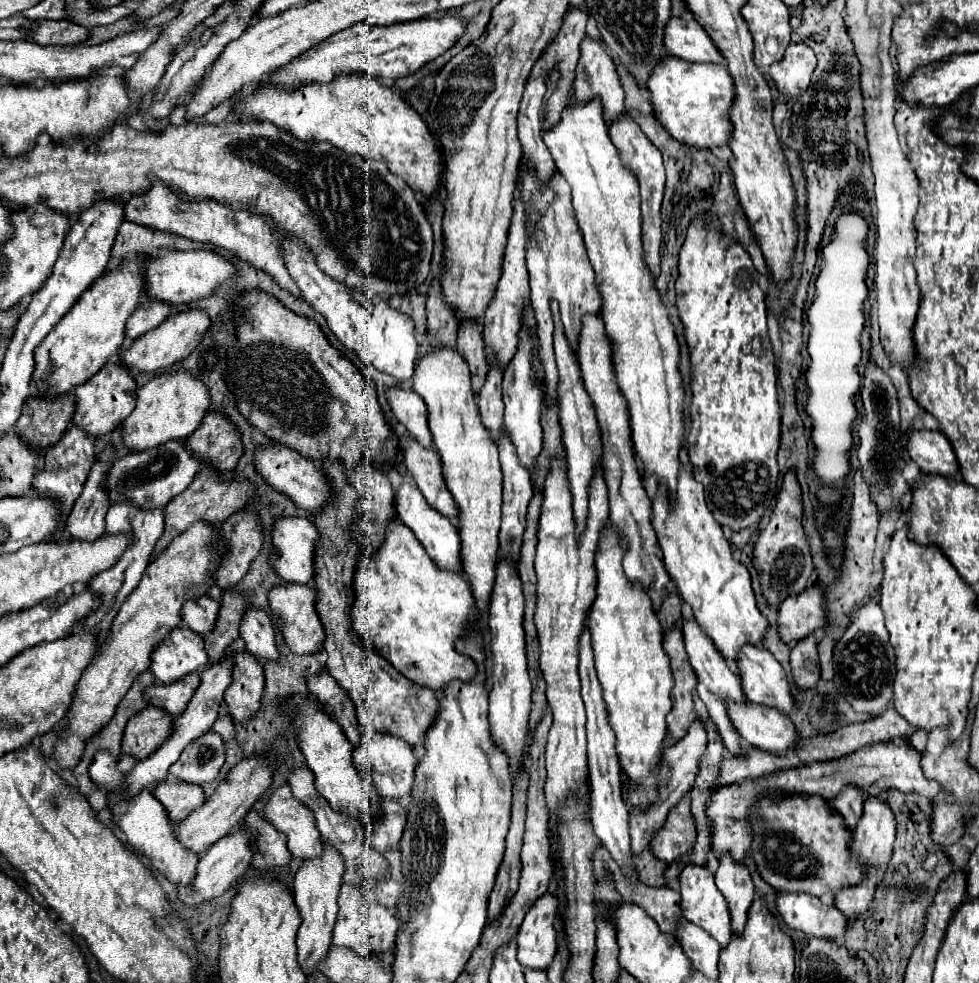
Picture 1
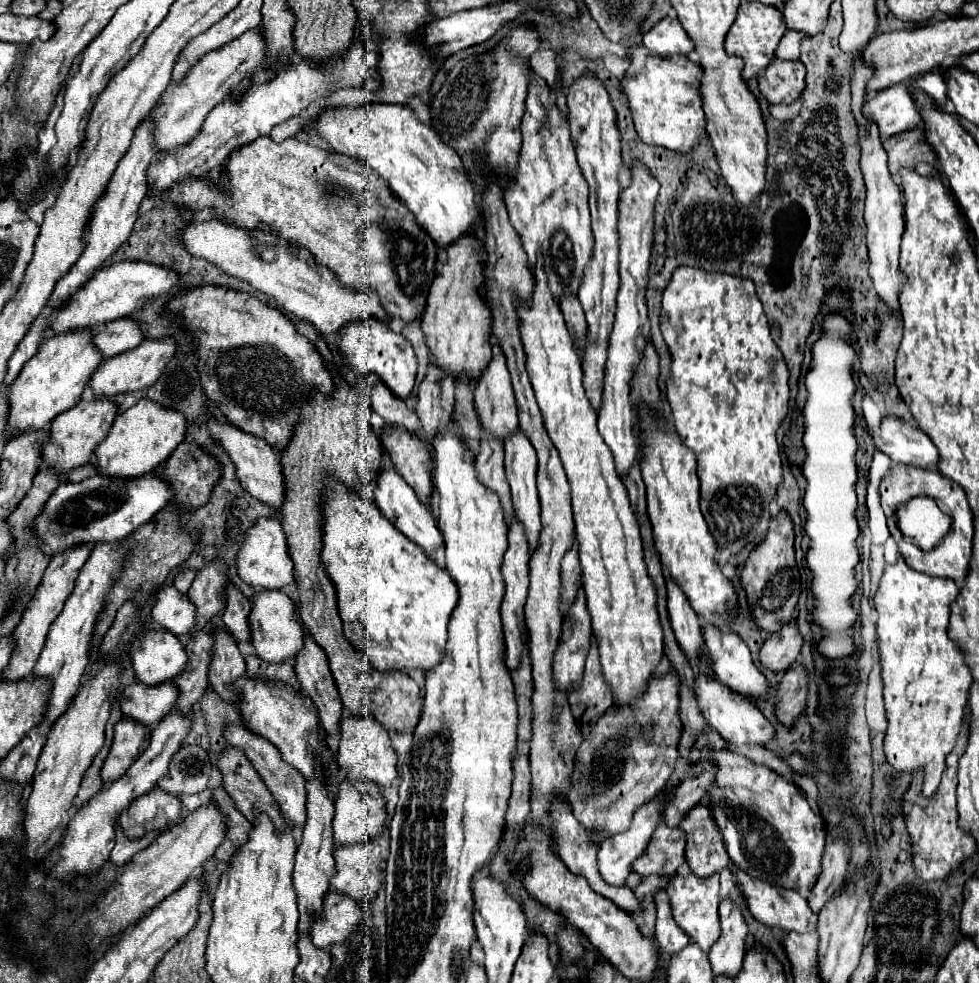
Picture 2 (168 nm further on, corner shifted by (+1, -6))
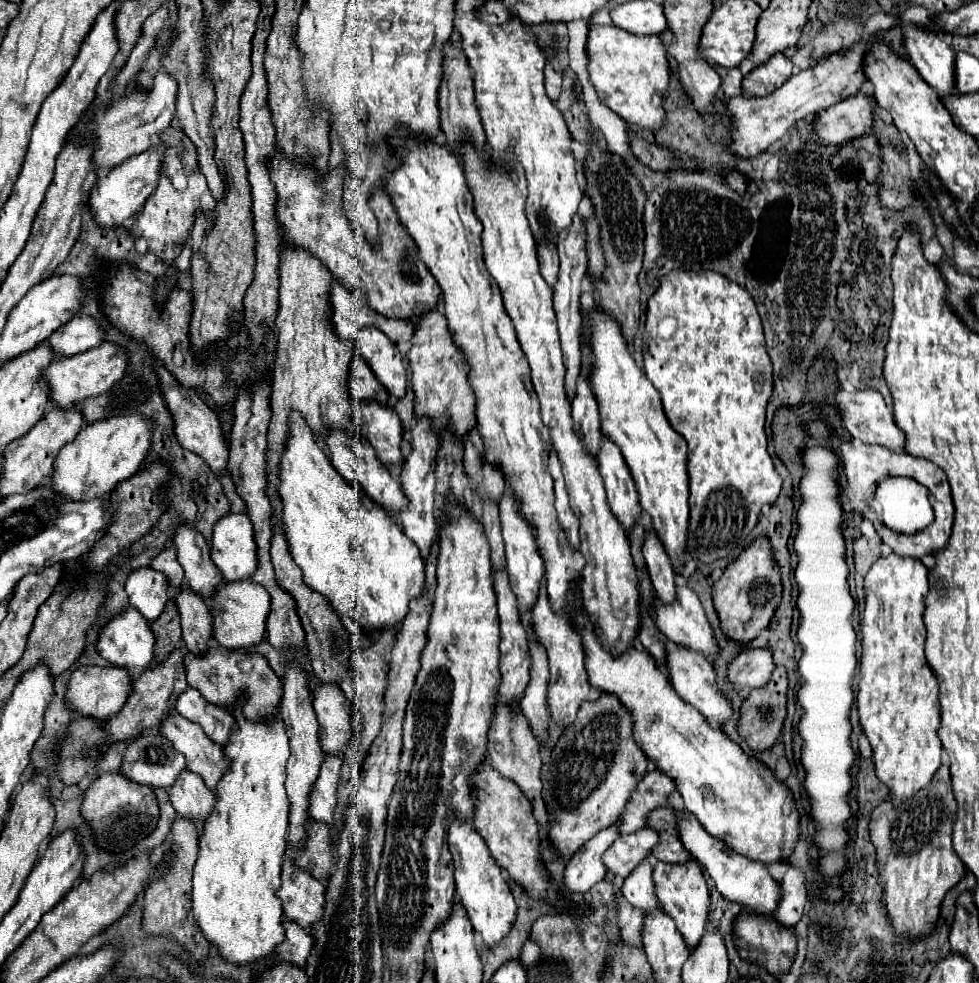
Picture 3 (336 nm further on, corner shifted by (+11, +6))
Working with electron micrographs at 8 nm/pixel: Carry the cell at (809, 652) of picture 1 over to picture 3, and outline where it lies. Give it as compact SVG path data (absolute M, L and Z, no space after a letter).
M777 667L771 675L771 679L759 687L759 689L753 689L747 699L745 699L745 705L741 709L741 719L739 719L739 733L743 735L743 739L749 743L751 749L771 749L771 745L779 739L781 735L781 727L783 727L783 721L785 721L785 715L787 715L787 671L785 667Z

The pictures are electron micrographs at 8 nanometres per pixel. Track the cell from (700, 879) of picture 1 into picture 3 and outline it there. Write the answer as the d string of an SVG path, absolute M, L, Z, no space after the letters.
M657 861L653 867L653 881L655 881L655 893L659 899L661 909L675 919L677 929L681 929L685 943L689 947L695 947L705 933L707 923L707 911L709 911L709 889L703 875L703 869L699 863L689 861L683 865L671 865Z

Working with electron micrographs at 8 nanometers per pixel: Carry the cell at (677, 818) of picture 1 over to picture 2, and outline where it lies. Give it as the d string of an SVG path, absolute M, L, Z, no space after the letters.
M661 823L651 835L645 853L639 859L635 859L631 869L641 877L649 875L671 877L685 861L683 849L685 849L683 831L679 827L671 829Z

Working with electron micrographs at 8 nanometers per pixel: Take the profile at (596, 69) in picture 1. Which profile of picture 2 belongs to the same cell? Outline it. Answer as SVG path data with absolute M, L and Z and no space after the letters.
M587 73L577 79L567 89L567 105L569 105L569 125L571 137L577 149L579 167L589 183L589 209L591 209L591 229L593 229L593 255L585 267L583 283L577 291L577 297L583 305L585 319L587 319L587 347L583 357L583 387L587 399L595 413L601 409L601 395L603 395L603 377L605 377L605 363L607 363L607 341L611 335L611 325L615 321L615 299L619 289L619 235L617 235L617 195L619 183L617 173L623 165L621 161L621 143L619 131L615 121L615 111L609 101L609 95L601 81Z

